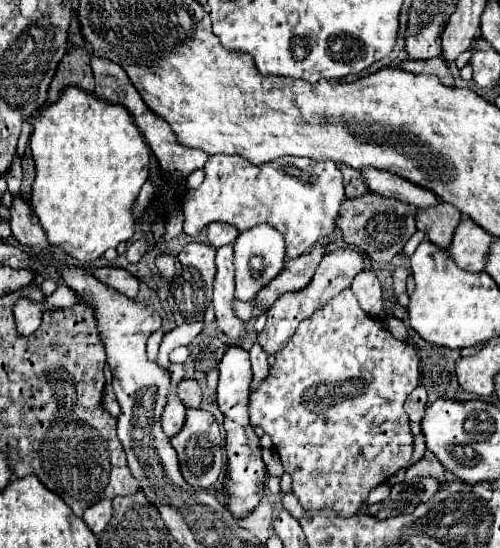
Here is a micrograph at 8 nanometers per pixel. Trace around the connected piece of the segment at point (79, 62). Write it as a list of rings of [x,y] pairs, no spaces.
[[[72,47],[62,57],[50,85],[50,103],[58,101],[66,87],[80,87],[94,93],[94,77],[90,69],[90,53],[84,47]]]

